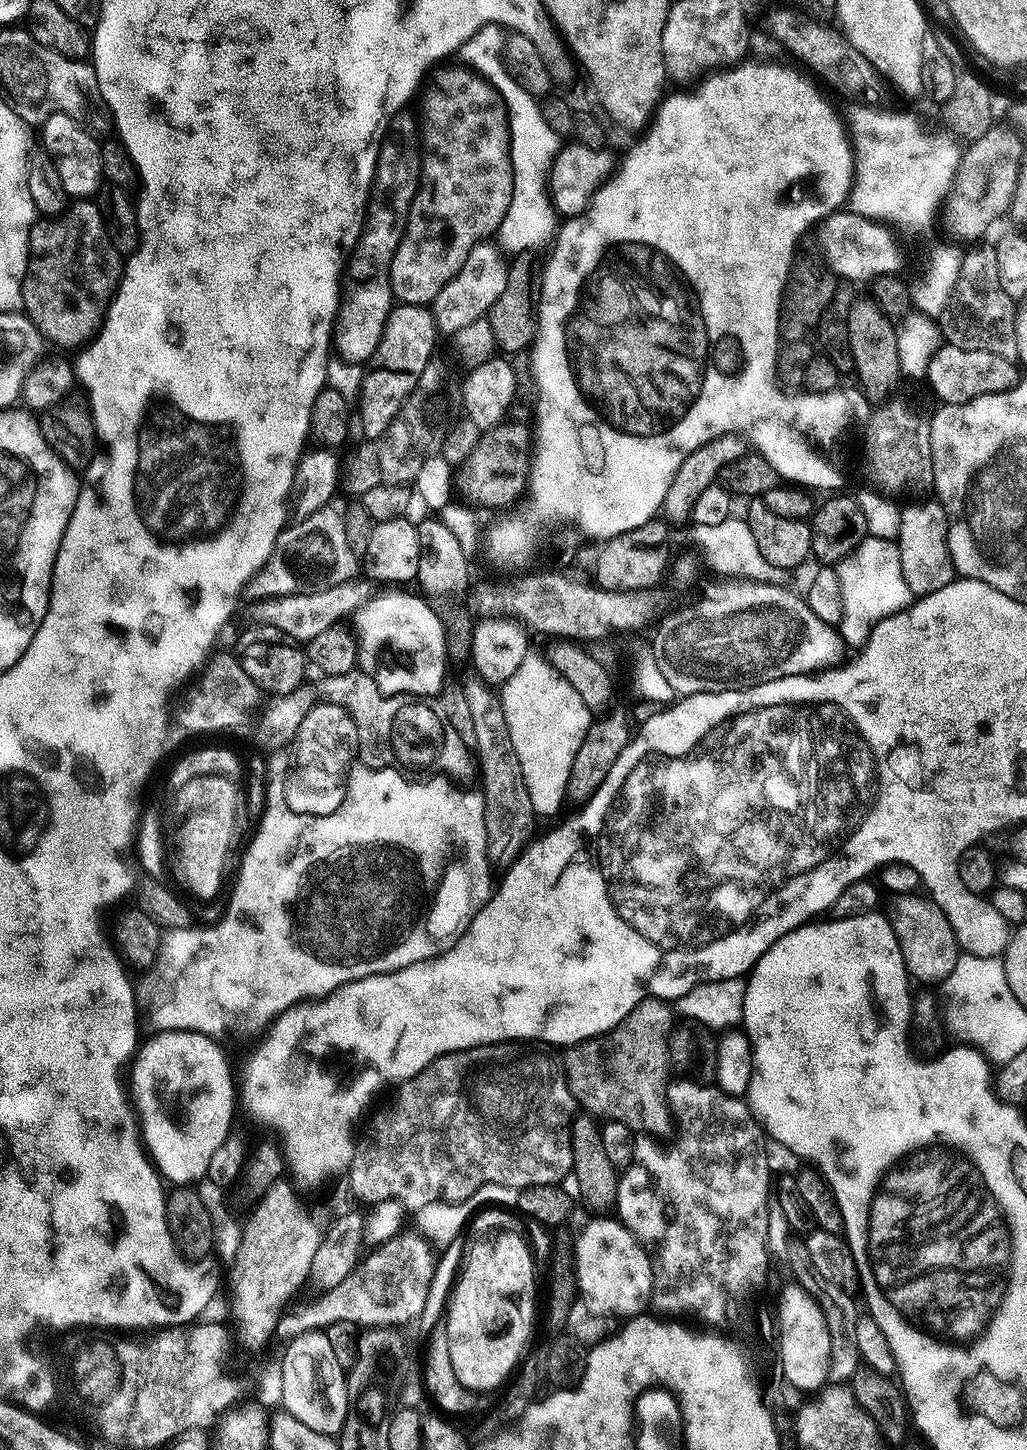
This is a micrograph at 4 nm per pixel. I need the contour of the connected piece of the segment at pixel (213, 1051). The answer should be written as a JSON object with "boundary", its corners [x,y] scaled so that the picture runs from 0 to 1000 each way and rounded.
{"boundary":[[[152,712],[144,718],[135,721],[134,725],[128,732],[127,737],[129,737],[129,748],[127,745],[127,759],[130,762],[130,766],[134,770],[136,777],[136,783],[138,788],[148,801],[152,804],[152,808],[156,809],[161,814],[168,814],[167,816],[171,818],[183,818],[187,814],[195,814],[198,811],[204,810],[208,795],[211,794],[212,790],[216,790],[224,786],[222,781],[226,778],[226,769],[229,768],[230,764],[232,767],[232,748],[226,745],[226,737],[222,734],[222,731],[218,729],[216,723],[210,721],[211,718],[204,714],[198,714],[196,712]]]}

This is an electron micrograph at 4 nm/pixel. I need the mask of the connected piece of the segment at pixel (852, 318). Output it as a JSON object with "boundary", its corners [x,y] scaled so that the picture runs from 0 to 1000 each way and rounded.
{"boundary":[[[850,205],[831,206],[825,217],[825,236],[830,246],[830,255],[833,257],[842,273],[850,279],[864,275],[877,256],[873,248],[873,227],[859,217]]]}

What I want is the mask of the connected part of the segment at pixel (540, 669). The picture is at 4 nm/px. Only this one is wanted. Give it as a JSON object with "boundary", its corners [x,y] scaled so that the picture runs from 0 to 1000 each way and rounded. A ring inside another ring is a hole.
{"boundary":[[[518,448],[488,472],[486,481],[517,557],[525,563],[537,563],[550,552],[557,526],[578,497],[577,492],[537,456]]]}

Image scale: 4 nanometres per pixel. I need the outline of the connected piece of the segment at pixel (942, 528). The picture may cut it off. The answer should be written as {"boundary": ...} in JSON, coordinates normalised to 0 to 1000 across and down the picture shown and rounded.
{"boundary":[[[907,347],[877,352],[876,368],[870,373],[876,380],[878,399],[892,412],[909,410],[909,407],[917,407],[917,404],[929,399],[927,383],[923,379],[923,357],[914,347]]]}

